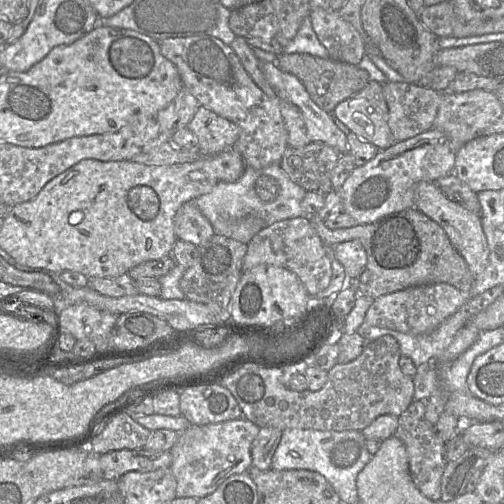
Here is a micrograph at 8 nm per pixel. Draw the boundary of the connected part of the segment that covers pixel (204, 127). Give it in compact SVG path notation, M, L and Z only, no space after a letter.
M202 106L187 127L196 137L198 149L204 157L233 148L240 136L237 125Z

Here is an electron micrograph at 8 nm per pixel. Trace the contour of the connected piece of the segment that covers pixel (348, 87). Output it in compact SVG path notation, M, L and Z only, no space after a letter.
M284 54L277 58L278 67L297 77L305 87L312 101L323 111L332 114L335 107L362 90L371 80L366 70L358 65L323 59L309 54Z

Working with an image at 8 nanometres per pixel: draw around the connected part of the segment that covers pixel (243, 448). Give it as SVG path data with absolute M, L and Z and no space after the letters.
M241 417L234 420L206 425L191 424L179 433L172 446L170 470L175 476L176 498L200 499L213 493L228 477L247 472L252 467L251 446L260 427Z

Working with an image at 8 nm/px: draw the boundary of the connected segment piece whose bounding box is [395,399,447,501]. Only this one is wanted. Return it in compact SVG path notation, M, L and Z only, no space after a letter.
M428 399L413 401L398 416L398 427L395 435L404 443L409 462L409 472L413 483L428 499L438 501L441 498L441 478L447 462L444 458L445 442L437 435L434 425L425 418Z

